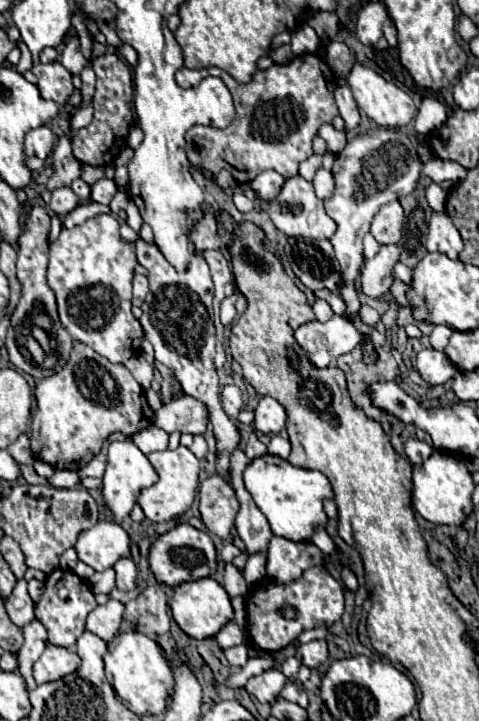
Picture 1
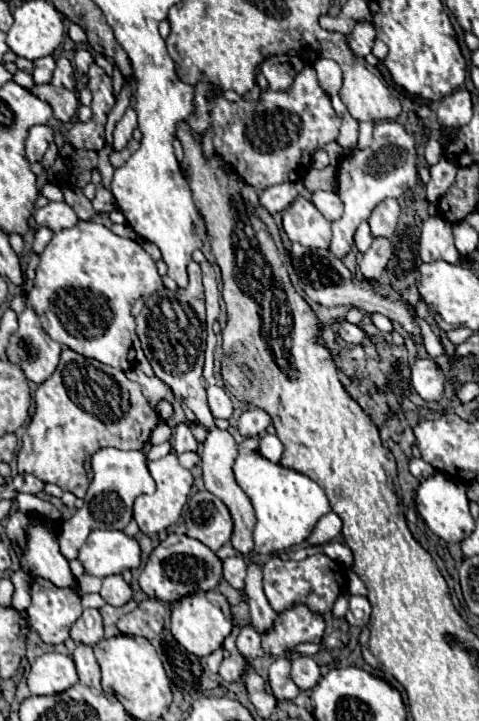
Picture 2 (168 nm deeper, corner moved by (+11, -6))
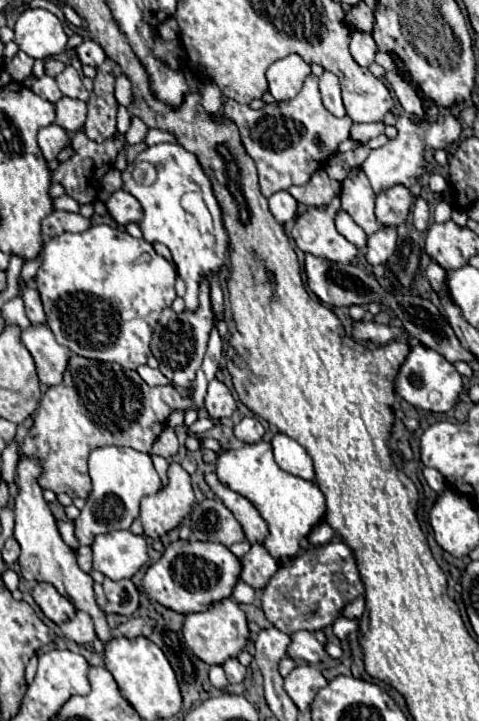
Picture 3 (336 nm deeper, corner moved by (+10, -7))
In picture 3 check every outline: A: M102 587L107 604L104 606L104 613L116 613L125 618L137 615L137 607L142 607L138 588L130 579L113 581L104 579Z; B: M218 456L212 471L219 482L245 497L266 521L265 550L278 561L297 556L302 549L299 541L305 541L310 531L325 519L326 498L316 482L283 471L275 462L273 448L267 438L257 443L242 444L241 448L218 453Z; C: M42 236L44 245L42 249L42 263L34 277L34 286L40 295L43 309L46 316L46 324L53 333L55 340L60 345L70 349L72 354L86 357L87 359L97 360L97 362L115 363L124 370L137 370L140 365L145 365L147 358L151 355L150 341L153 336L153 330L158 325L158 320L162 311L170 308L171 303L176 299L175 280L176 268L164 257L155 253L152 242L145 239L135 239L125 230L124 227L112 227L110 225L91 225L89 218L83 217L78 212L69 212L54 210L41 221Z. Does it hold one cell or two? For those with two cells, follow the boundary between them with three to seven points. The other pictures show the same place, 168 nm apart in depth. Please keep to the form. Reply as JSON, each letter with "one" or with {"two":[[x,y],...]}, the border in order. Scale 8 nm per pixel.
{"A":"one","B":"one","C":{"two":[[91,226],[79,232],[64,231],[52,237],[44,237]]}}

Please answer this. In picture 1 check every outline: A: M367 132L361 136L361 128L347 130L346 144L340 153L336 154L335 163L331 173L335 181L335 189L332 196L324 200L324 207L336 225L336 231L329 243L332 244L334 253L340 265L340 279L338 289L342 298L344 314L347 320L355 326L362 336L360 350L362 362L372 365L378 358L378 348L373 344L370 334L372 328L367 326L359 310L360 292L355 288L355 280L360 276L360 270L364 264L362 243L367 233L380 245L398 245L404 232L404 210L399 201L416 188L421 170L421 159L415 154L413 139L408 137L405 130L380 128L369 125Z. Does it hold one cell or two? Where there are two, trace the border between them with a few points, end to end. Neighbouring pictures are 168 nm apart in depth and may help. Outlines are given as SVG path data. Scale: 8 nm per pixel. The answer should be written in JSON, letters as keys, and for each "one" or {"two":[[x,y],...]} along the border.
{"A":{"two":[[398,200],[391,200],[385,203],[376,212],[369,224],[370,232]]}}

